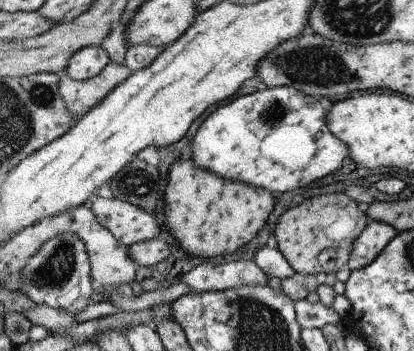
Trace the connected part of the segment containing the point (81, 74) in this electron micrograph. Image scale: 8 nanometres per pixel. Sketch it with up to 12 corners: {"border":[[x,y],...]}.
{"border":[[102,46],[80,49],[66,74],[83,81],[103,72],[110,54]]}

